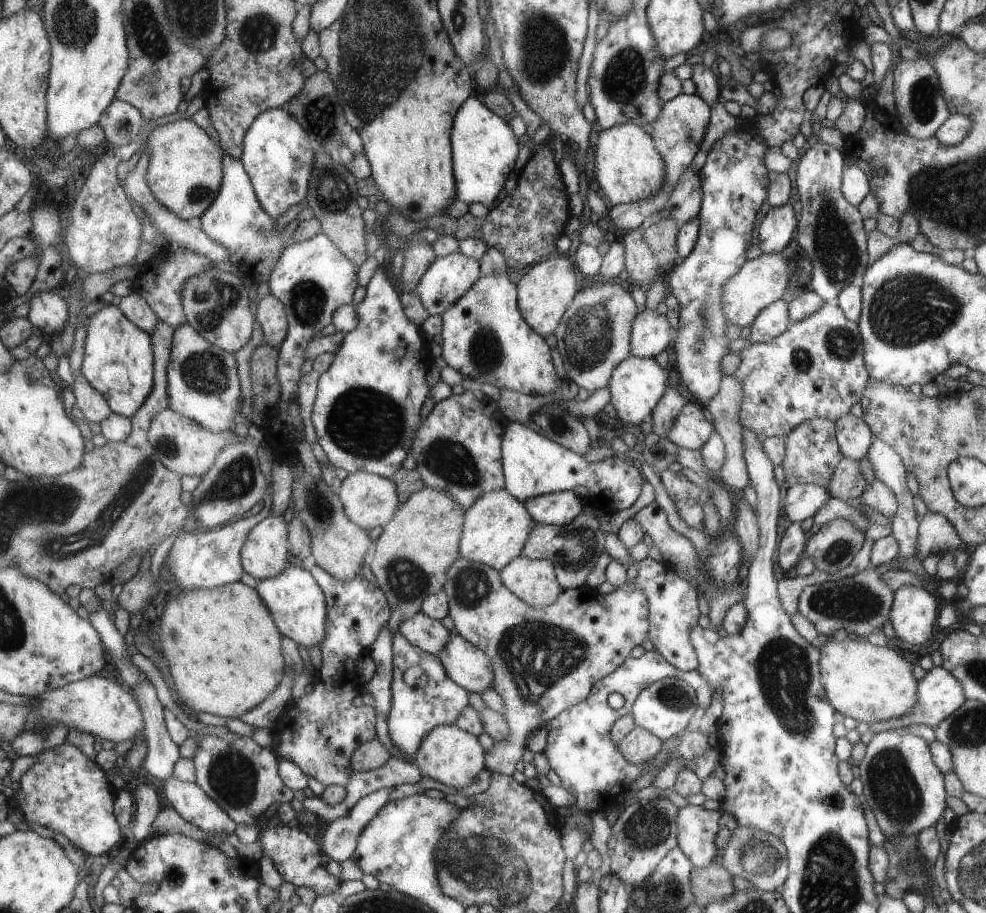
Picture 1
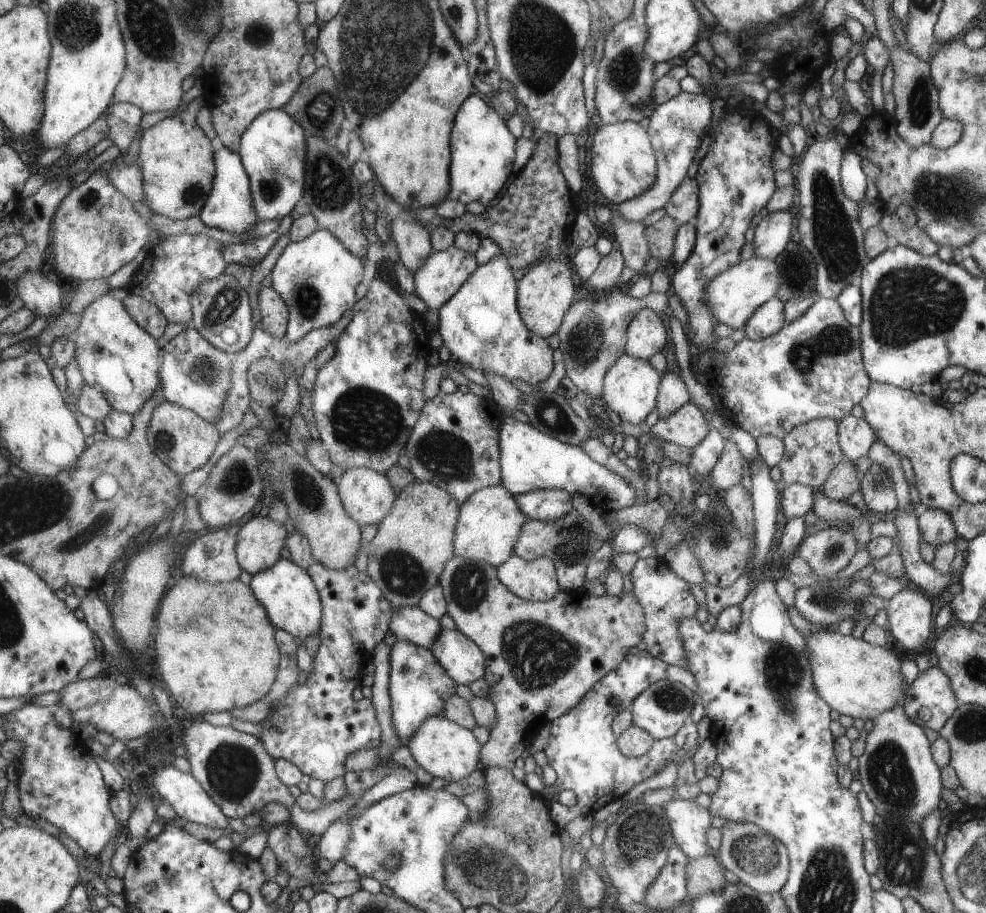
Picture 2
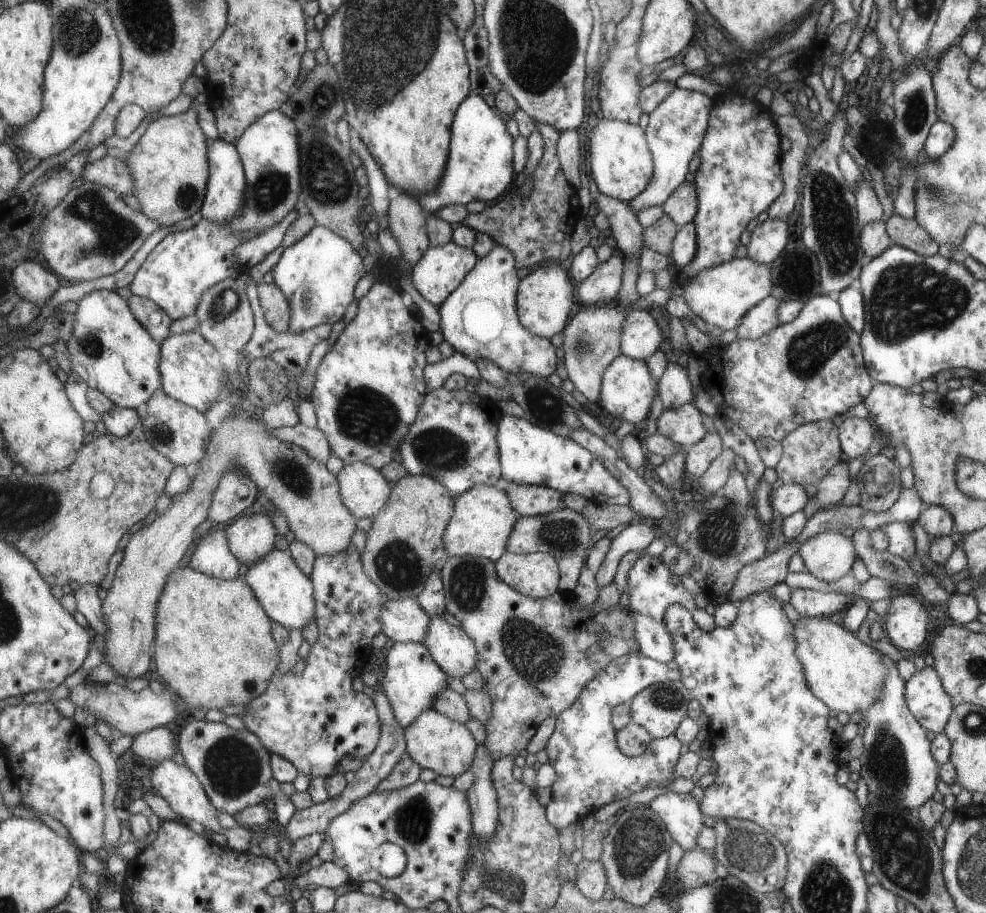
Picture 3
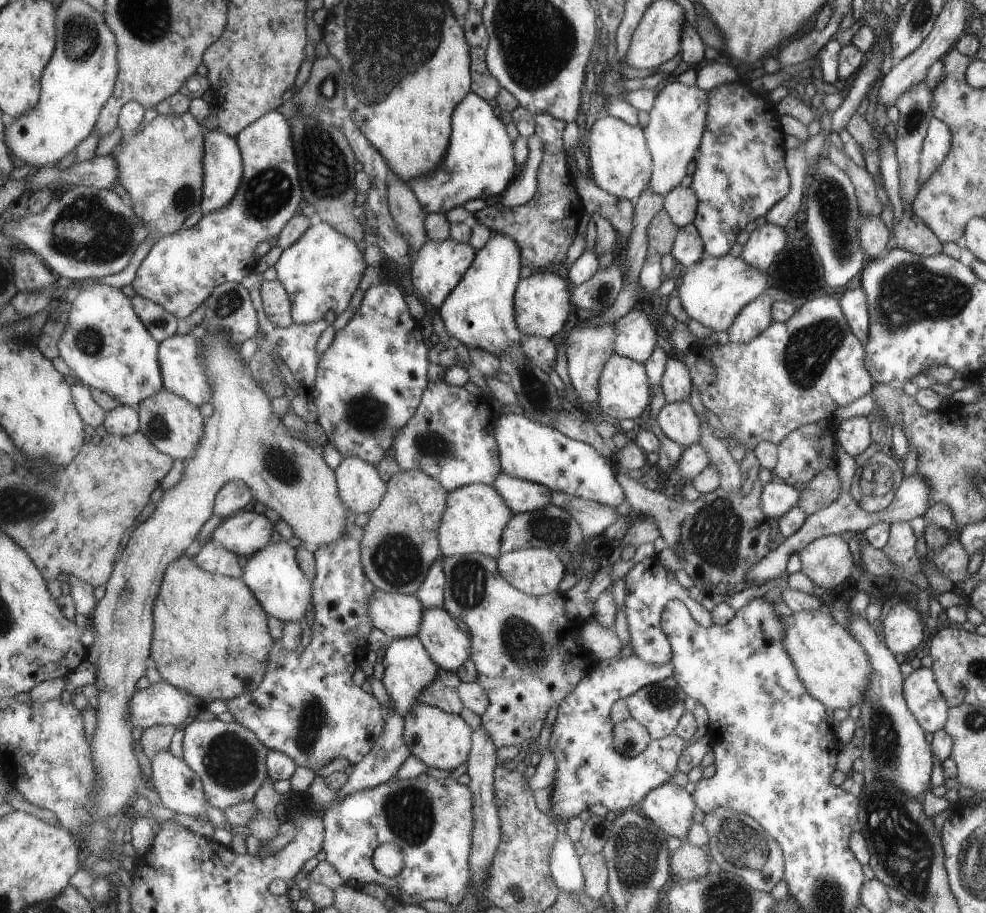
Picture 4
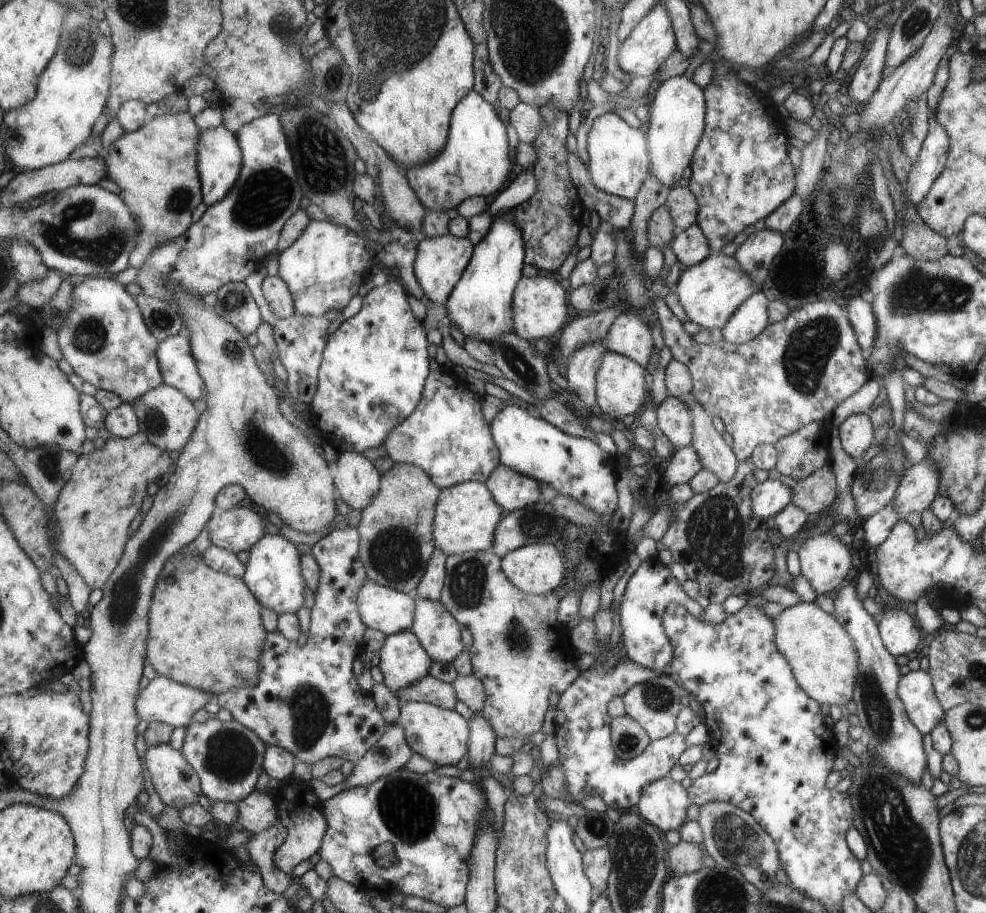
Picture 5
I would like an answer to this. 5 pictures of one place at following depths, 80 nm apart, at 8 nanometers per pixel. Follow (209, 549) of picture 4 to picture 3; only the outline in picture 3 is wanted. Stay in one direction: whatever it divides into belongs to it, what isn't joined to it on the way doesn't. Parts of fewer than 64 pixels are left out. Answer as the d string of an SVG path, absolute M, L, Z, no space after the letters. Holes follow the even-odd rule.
M215 527L198 544L189 564L202 574L230 580L240 577L242 563L230 549L227 530Z

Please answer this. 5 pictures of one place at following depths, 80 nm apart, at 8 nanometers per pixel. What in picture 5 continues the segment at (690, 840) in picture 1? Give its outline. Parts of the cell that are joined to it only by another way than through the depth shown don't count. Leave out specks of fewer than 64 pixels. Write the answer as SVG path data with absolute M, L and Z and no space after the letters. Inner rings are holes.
M665 776L648 784L638 804L640 815L663 832L677 831L685 822L685 809L691 804L681 783Z

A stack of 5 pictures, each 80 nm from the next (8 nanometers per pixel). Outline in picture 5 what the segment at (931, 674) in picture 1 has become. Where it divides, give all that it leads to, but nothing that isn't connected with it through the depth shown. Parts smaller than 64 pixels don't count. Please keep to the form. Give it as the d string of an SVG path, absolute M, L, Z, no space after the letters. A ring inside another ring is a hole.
M925 670L909 671L900 675L897 688L906 715L921 734L931 733L933 727L943 720L945 710L931 688L930 673Z

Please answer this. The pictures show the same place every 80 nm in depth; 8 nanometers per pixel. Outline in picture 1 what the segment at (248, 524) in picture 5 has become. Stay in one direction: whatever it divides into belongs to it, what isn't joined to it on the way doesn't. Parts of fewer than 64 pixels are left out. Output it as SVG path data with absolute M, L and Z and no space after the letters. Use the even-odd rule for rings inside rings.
M264 516L250 533L241 553L247 573L261 581L280 575L292 564L289 525L282 516Z

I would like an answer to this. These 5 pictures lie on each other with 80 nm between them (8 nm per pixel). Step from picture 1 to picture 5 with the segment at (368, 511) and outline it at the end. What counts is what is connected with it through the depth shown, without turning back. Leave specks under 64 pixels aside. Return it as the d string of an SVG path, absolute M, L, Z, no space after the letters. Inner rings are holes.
M355 451L339 452L336 488L340 498L351 508L363 511L380 494L382 474L374 461Z

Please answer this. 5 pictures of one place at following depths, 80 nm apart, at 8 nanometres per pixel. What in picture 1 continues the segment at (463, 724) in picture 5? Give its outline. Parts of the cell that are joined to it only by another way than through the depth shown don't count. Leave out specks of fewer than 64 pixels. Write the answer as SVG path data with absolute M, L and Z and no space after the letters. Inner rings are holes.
M453 723L452 725L440 725L429 732L413 761L420 766L424 776L458 789L471 786L475 778L481 774L481 770L487 769L486 754L483 746L479 744L477 735Z

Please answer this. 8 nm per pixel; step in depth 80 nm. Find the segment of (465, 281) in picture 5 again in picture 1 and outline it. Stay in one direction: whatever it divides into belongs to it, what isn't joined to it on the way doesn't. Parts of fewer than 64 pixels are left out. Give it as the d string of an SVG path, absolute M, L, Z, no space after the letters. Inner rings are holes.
M499 270L480 279L441 316L443 320L441 362L458 371L474 383L489 383L497 388L505 387L526 395L551 395L561 388L561 376L555 370L551 348L526 320L518 304L518 285L509 280L507 270Z

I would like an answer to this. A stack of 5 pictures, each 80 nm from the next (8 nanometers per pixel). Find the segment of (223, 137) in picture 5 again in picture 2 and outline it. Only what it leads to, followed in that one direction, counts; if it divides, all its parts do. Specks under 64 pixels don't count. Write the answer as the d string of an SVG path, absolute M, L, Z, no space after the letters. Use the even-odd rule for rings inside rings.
M223 147L216 150L216 175L214 187L200 212L203 222L214 229L227 230L233 234L245 235L260 220L253 200L252 185L244 161L239 152Z

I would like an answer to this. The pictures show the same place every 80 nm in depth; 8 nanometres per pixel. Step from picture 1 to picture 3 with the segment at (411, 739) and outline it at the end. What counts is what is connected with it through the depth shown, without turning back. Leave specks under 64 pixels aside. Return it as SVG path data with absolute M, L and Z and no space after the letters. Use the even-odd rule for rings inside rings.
M397 642L386 656L386 673L383 674L383 688L389 700L397 720L405 726L417 720L425 710L433 708L435 698L439 692L448 686L449 676L435 660L426 648L424 642Z

